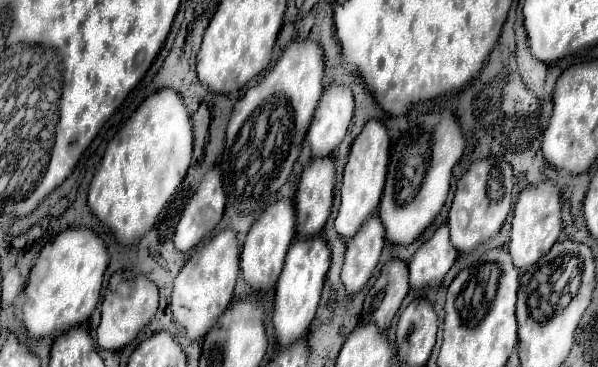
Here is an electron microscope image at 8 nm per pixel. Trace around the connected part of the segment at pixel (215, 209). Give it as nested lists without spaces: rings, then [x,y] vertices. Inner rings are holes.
[[[214,166],[206,172],[198,190],[184,208],[184,214],[176,226],[174,246],[180,252],[194,248],[204,236],[208,236],[222,218],[226,194],[222,188],[220,170]]]

